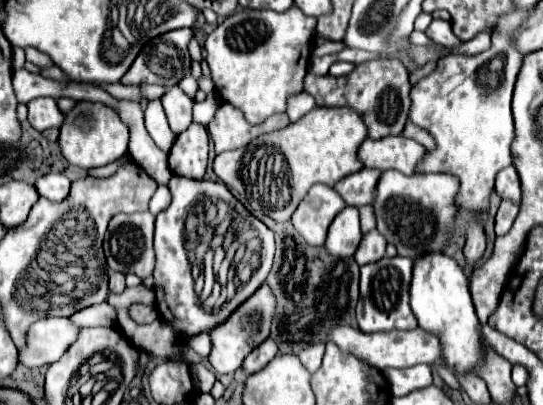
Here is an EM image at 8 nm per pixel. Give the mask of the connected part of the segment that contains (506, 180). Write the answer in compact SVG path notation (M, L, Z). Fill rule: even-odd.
M508 166L504 170L498 172L496 178L496 194L506 200L510 198L512 202L520 202L520 180L518 180L518 172L514 166Z

